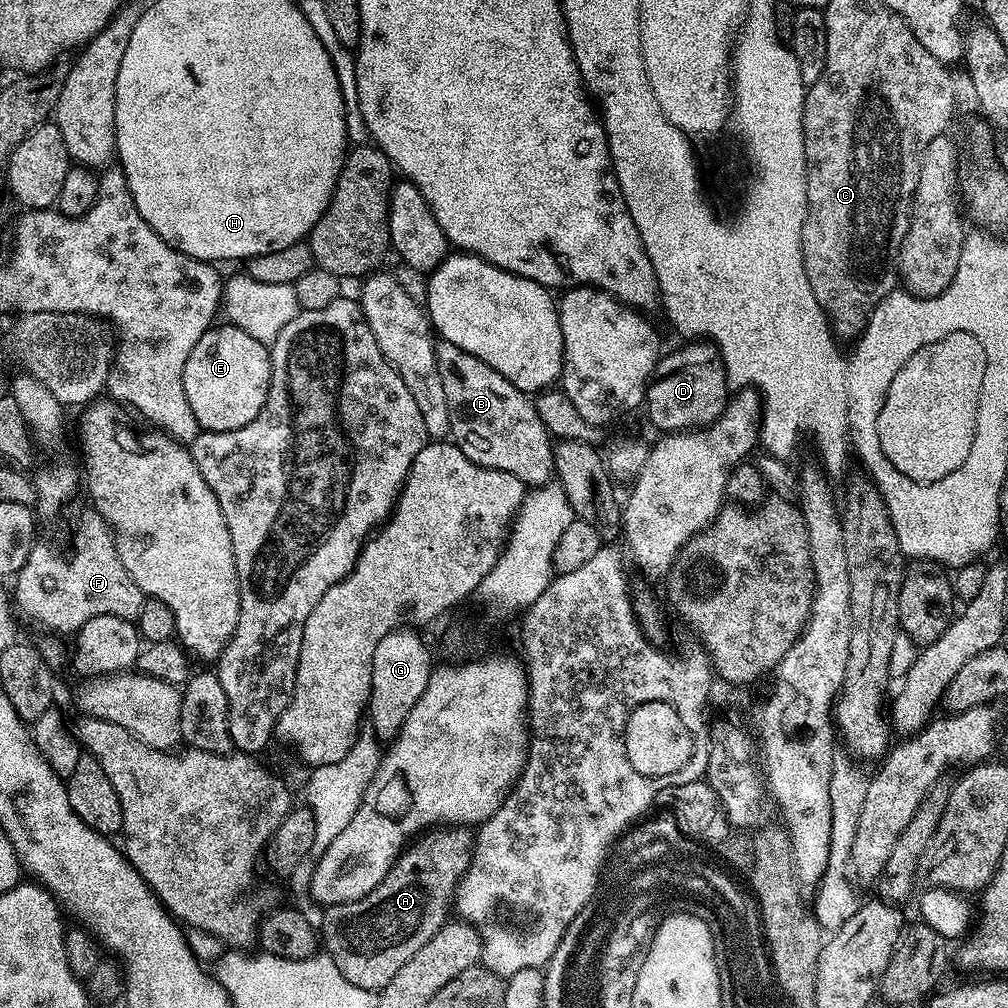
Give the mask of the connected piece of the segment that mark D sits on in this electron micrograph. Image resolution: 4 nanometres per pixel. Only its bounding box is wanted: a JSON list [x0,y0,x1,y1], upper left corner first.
[643,338,729,434]

